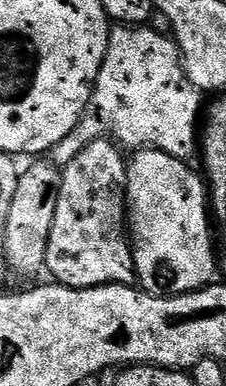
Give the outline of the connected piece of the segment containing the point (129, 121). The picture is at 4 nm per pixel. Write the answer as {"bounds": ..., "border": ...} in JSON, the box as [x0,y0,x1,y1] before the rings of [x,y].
{"bounds":[52,24,203,167],"border":[[[120,24],[111,28],[108,51],[104,55],[100,75],[96,75],[94,90],[80,123],[76,123],[76,127],[72,127],[72,131],[68,131],[68,135],[64,135],[64,139],[60,139],[60,143],[56,143],[52,150],[55,165],[65,167],[72,163],[72,159],[76,159],[76,155],[80,155],[80,151],[84,151],[84,147],[88,147],[88,143],[103,139],[117,143],[126,151],[159,149],[183,159],[190,159],[193,153],[195,156],[200,145],[200,110],[203,108],[202,101],[198,98],[201,97],[200,90],[188,79],[186,68],[182,66],[182,53],[178,50],[178,44],[165,32],[157,33],[150,28]]]}

